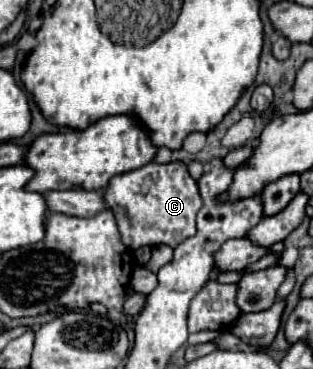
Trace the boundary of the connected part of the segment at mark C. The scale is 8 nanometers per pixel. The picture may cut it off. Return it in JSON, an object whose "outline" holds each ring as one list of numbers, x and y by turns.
{"outline":[[150,162,138,170,114,176,104,190,104,202,116,218,122,244,128,248,154,248,160,244,176,248,196,234,196,214,202,208,198,184,182,162]]}

